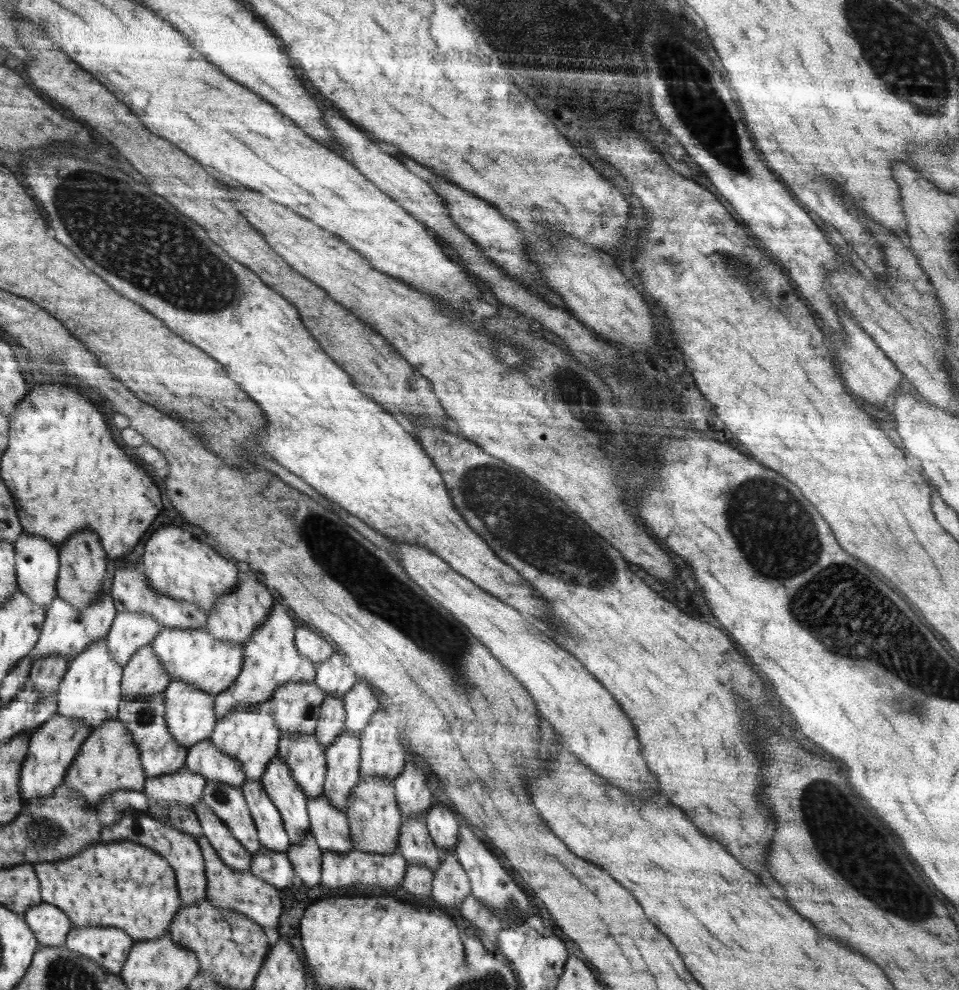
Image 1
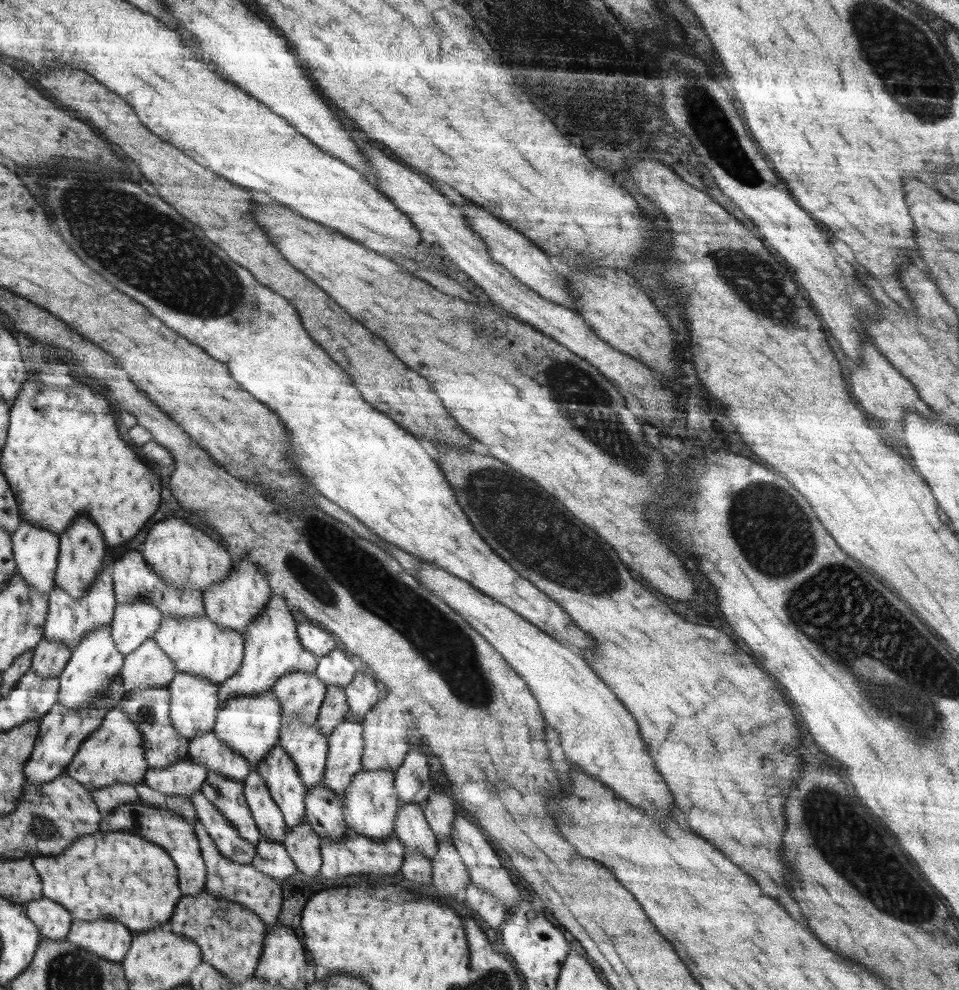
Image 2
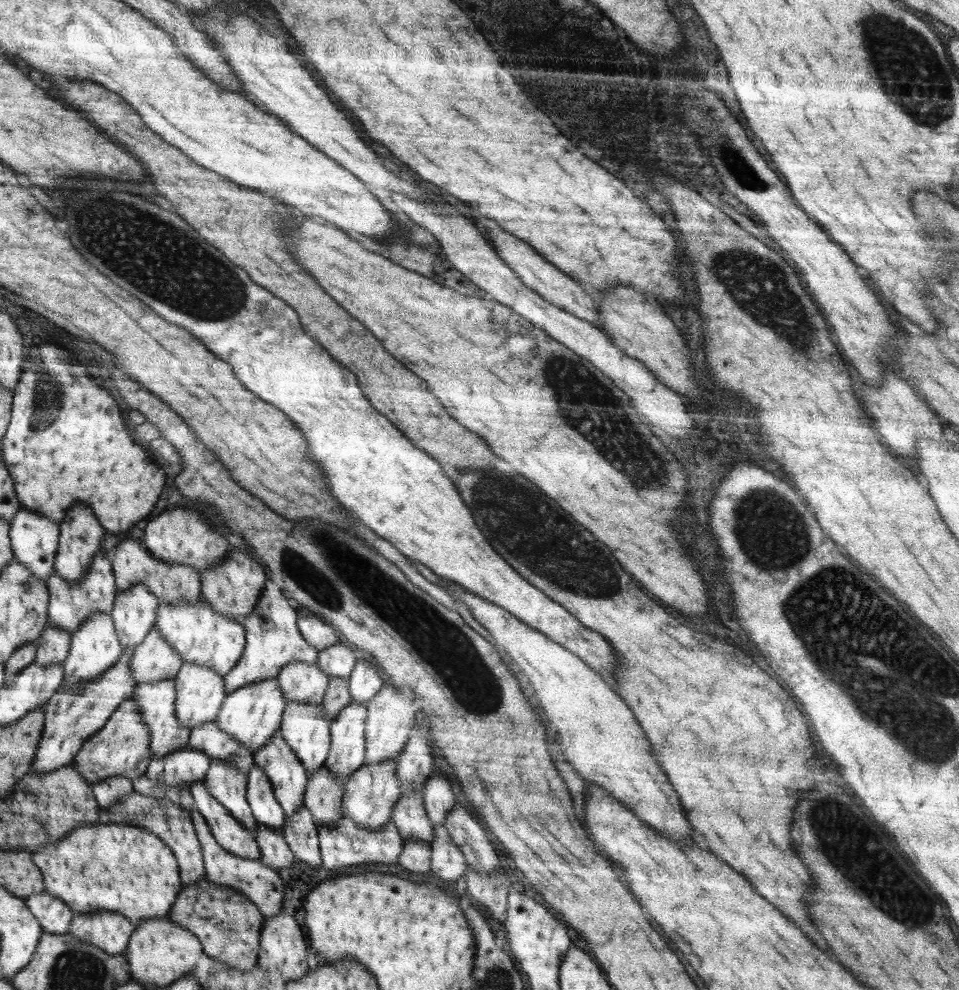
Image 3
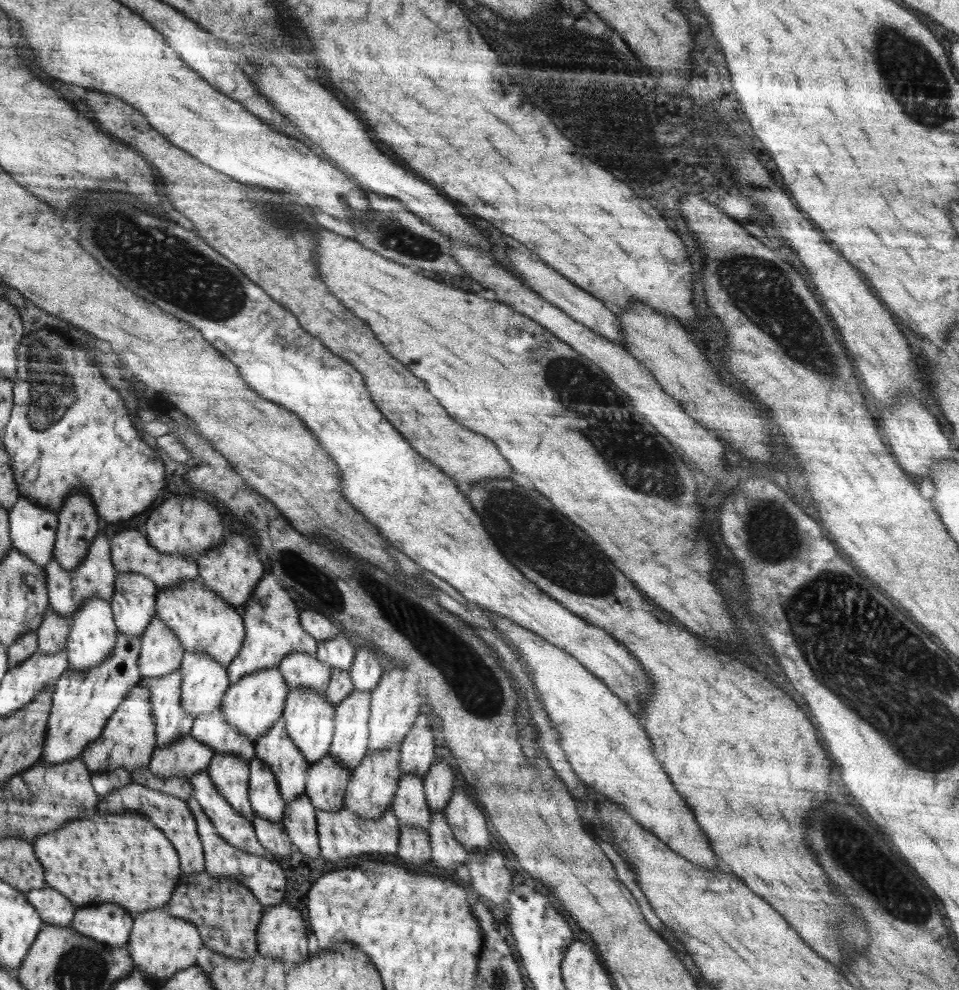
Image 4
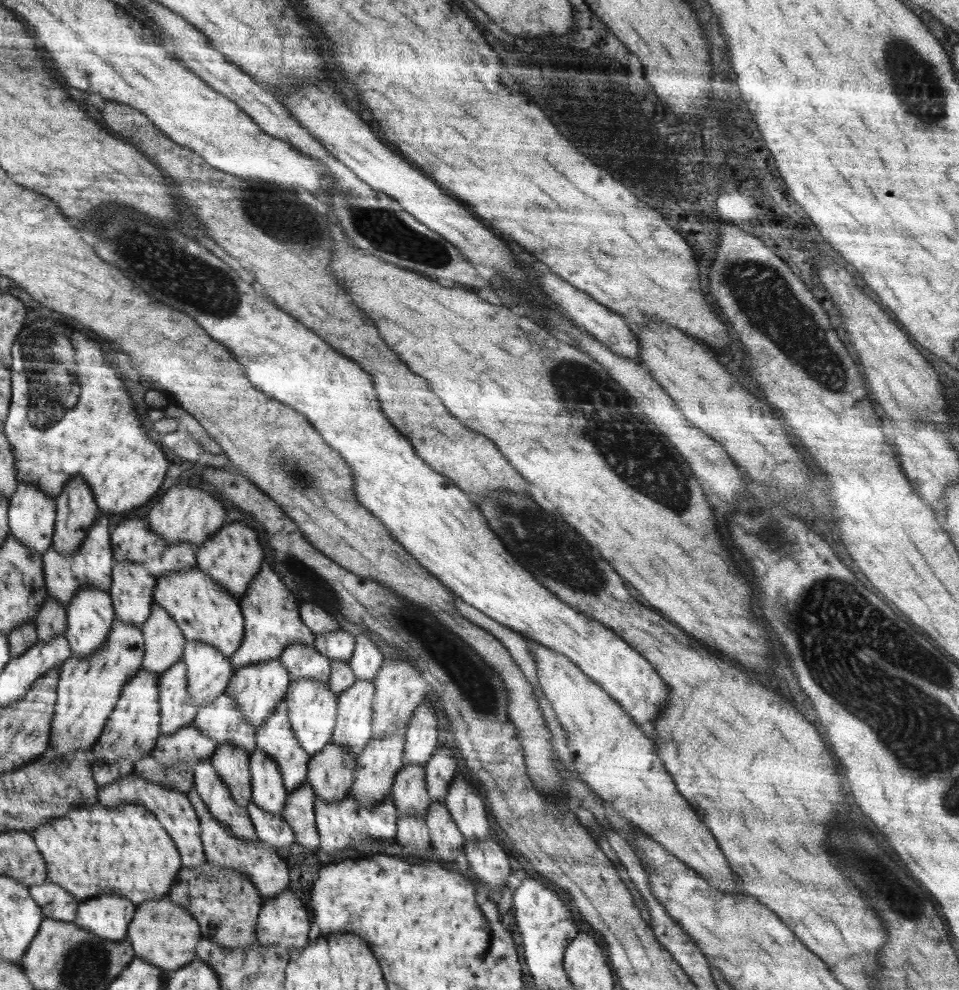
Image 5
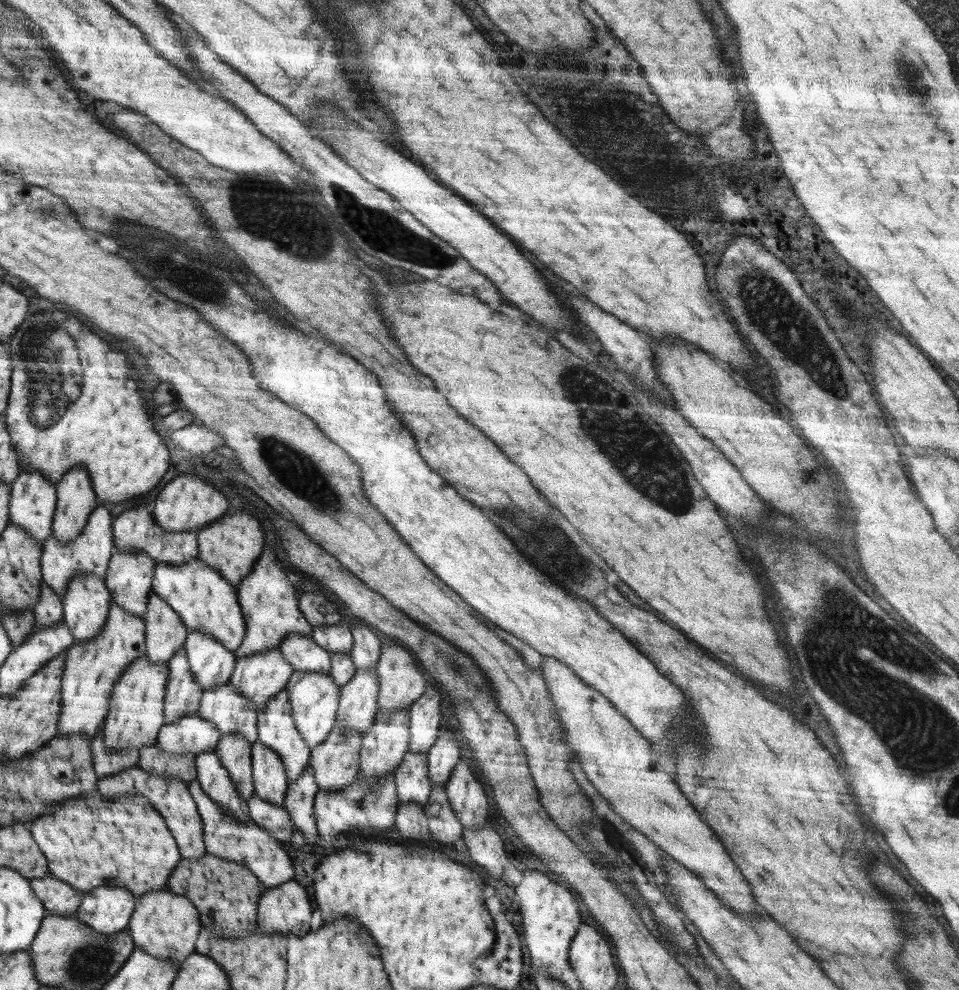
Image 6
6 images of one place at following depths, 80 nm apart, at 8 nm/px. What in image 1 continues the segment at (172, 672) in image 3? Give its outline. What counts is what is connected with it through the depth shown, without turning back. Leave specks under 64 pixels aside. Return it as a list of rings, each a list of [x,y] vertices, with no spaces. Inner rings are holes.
[[[151,643],[141,646],[122,667],[122,700],[124,701],[162,694],[172,681]]]

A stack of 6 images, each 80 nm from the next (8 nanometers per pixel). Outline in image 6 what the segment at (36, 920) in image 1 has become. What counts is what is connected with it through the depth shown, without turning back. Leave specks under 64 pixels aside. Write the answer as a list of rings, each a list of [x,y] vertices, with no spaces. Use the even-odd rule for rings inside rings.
[[[51,875],[46,878],[34,878],[32,884],[36,884],[39,899],[48,904],[47,912],[50,915],[74,917],[72,914],[81,906],[80,900],[83,898],[80,898],[76,888],[58,878],[52,878]]]

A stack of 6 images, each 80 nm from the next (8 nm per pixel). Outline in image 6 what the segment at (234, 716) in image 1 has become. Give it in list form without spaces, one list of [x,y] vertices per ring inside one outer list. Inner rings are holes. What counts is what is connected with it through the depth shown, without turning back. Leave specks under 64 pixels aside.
[[[276,647],[238,658],[229,683],[253,702],[259,716],[268,699],[286,688],[295,671],[280,648]]]

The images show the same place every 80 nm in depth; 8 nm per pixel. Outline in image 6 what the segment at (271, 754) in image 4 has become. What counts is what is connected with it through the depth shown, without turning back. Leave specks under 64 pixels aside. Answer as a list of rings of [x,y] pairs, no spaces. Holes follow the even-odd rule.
[[[284,688],[274,698],[268,699],[262,712],[258,716],[259,741],[266,746],[272,747],[272,750],[281,756],[285,769],[287,770],[286,776],[289,782],[298,779],[304,770],[310,766],[311,748],[304,742],[300,731],[294,724],[287,689]]]

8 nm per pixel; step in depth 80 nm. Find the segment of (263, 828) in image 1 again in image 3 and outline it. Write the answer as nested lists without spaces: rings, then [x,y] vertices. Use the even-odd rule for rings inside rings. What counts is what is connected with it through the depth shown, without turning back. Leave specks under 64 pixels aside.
[[[258,765],[252,767],[246,775],[246,798],[254,819],[258,824],[268,826],[272,830],[282,830],[287,816],[275,799],[276,795],[268,777]]]

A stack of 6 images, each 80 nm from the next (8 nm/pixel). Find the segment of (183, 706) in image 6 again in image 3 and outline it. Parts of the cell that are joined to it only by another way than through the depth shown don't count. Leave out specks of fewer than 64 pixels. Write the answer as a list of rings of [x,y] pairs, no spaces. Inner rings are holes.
[[[175,678],[159,680],[155,683],[136,684],[132,700],[135,700],[140,705],[143,721],[151,729],[152,758],[168,756],[171,752],[188,744],[191,730],[187,726],[184,726],[175,715]]]

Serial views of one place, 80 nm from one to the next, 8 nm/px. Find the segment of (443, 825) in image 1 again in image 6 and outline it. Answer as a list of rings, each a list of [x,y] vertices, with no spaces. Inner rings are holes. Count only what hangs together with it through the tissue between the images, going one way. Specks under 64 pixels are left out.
[[[444,730],[439,733],[427,752],[429,762],[429,779],[433,788],[444,787],[450,778],[454,767],[458,764],[460,757],[460,738],[454,738],[452,734]]]

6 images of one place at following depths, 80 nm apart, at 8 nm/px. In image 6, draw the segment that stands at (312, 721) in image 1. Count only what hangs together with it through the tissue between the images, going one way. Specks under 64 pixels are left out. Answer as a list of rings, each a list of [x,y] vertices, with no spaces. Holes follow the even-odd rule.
[[[292,633],[280,643],[279,648],[296,671],[330,673],[331,653],[316,644],[312,636]]]

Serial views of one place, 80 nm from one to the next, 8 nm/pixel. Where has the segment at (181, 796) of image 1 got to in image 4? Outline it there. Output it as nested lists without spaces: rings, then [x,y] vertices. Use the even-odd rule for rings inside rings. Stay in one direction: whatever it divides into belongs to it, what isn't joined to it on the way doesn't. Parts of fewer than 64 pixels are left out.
[[[191,734],[181,736],[172,744],[155,747],[155,752],[151,756],[151,771],[156,775],[165,777],[175,777],[184,775],[188,778],[198,771],[207,769],[215,752],[206,743],[196,740]]]

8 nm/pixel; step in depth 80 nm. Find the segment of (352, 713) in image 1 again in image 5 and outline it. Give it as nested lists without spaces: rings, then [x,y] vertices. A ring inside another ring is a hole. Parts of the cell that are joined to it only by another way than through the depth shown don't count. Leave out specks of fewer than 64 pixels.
[[[367,633],[355,636],[355,647],[347,663],[357,679],[373,682],[374,677],[379,673],[383,659],[378,645]]]

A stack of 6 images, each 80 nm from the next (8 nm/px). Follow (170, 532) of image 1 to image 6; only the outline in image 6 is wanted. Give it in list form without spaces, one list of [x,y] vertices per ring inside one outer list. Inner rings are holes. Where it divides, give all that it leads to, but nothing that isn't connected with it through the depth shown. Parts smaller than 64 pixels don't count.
[[[178,474],[164,486],[154,500],[153,517],[168,532],[194,531],[197,536],[202,527],[220,520],[226,515],[228,500],[212,484],[195,474]]]

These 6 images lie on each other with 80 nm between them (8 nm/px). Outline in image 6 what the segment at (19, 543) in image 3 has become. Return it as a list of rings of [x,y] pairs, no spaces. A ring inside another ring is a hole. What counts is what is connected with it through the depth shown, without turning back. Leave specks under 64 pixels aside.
[[[20,472],[11,487],[10,522],[26,529],[42,546],[54,531],[58,491],[40,472]]]

